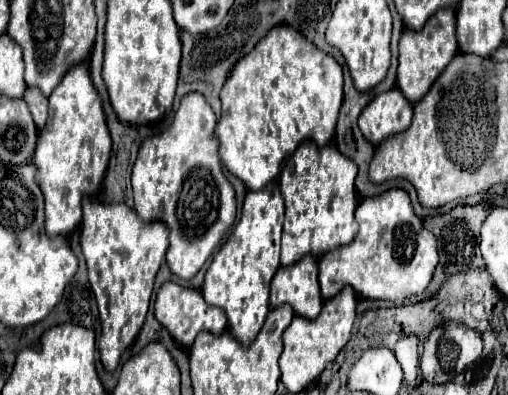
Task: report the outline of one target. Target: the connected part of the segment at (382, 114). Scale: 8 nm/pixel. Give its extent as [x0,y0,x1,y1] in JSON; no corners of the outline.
[360,88,412,144]

